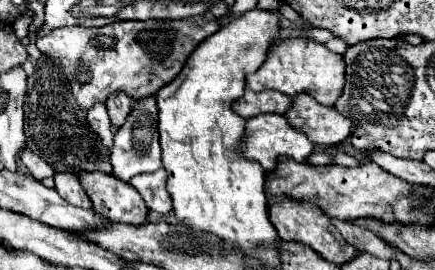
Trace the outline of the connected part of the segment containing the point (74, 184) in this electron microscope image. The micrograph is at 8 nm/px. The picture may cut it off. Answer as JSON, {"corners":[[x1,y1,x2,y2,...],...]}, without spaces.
{"corners":[[57,173,55,175,55,189,65,201,69,201,77,207,85,207,85,209,91,207,91,199,83,191,77,173]]}

